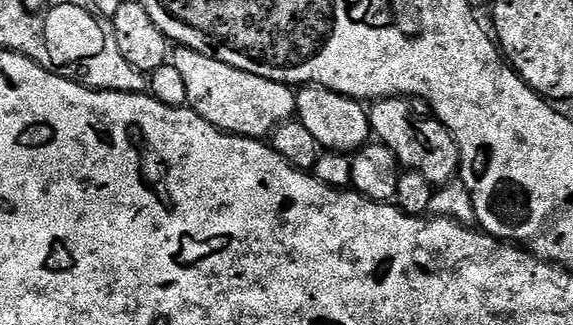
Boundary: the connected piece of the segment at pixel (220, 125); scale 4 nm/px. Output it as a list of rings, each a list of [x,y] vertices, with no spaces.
[[[182,47],[172,50],[171,63],[177,71],[181,71],[187,105],[197,115],[201,115],[201,119],[213,123],[213,127],[221,131],[238,137],[267,139],[282,121],[292,120],[296,116],[296,90],[282,81],[265,79],[261,75],[229,67],[229,63],[221,63],[209,55]]]

